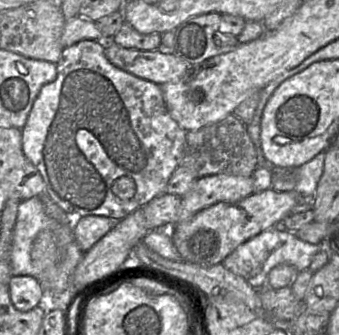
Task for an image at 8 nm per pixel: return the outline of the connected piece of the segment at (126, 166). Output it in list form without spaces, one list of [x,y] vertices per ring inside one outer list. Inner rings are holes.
[[[82,40],[63,50],[62,56],[56,64],[57,78],[41,88],[27,122],[21,129],[24,155],[39,170],[46,186],[45,196],[50,198],[73,219],[84,216],[104,216],[120,221],[165,193],[171,175],[181,163],[188,132],[181,128],[171,117],[161,87],[114,66],[105,55],[105,44],[103,40]]]

